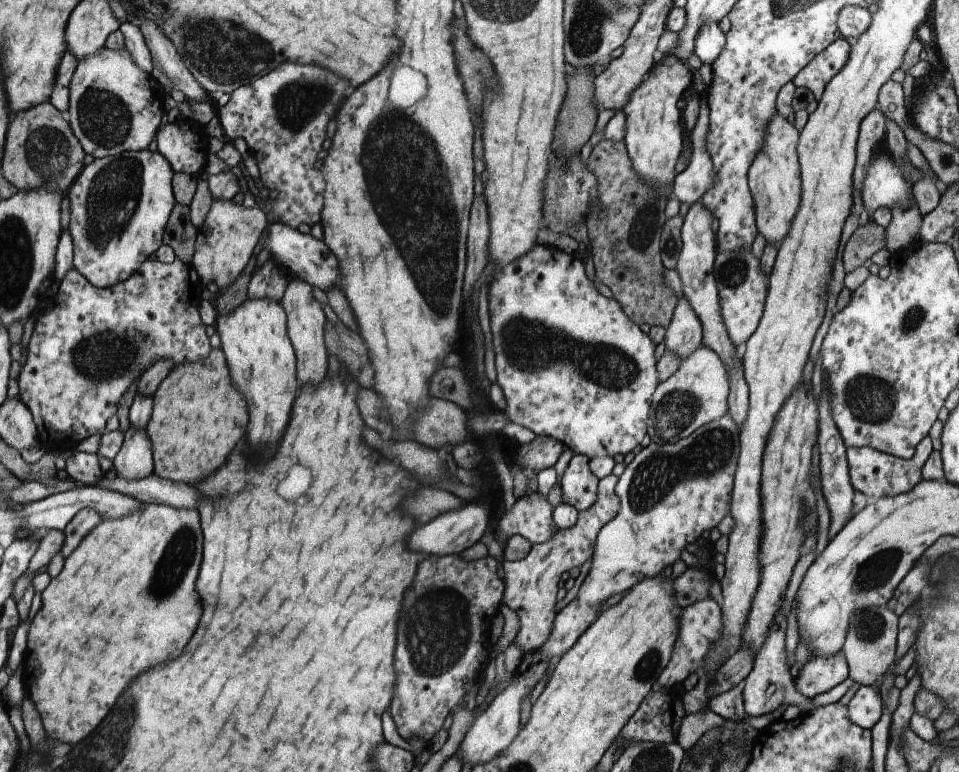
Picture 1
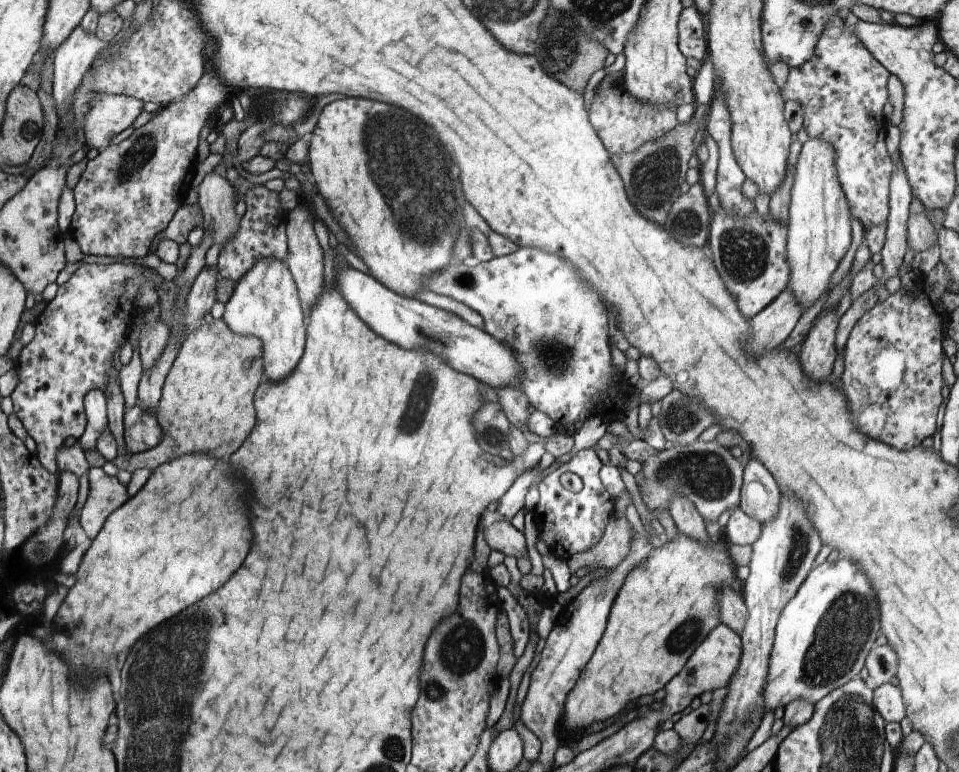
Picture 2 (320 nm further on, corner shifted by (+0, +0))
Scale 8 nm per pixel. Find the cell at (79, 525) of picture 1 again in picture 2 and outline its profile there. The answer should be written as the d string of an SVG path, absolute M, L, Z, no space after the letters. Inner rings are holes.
M90 468L89 493L80 512L80 537L94 540L104 521L130 496L118 477L109 476L101 468Z

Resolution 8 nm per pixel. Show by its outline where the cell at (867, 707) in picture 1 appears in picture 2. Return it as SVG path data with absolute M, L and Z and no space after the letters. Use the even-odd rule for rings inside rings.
M891 683L883 684L873 691L875 709L887 723L901 723L906 718L906 705L901 690Z

